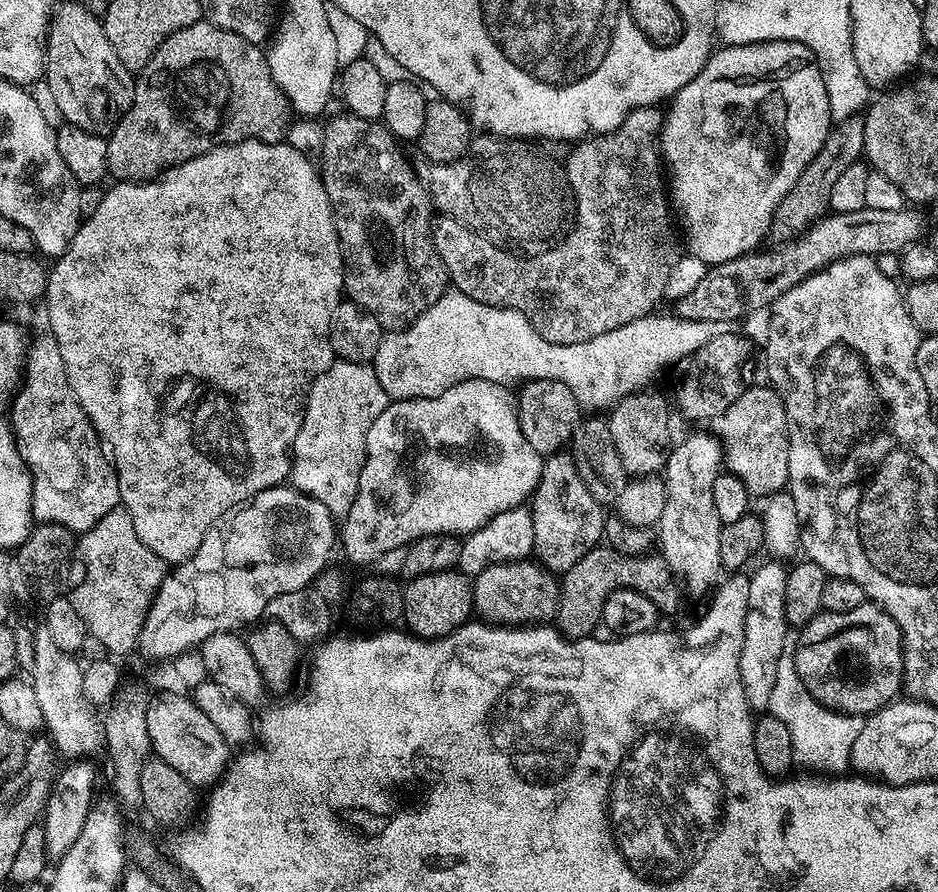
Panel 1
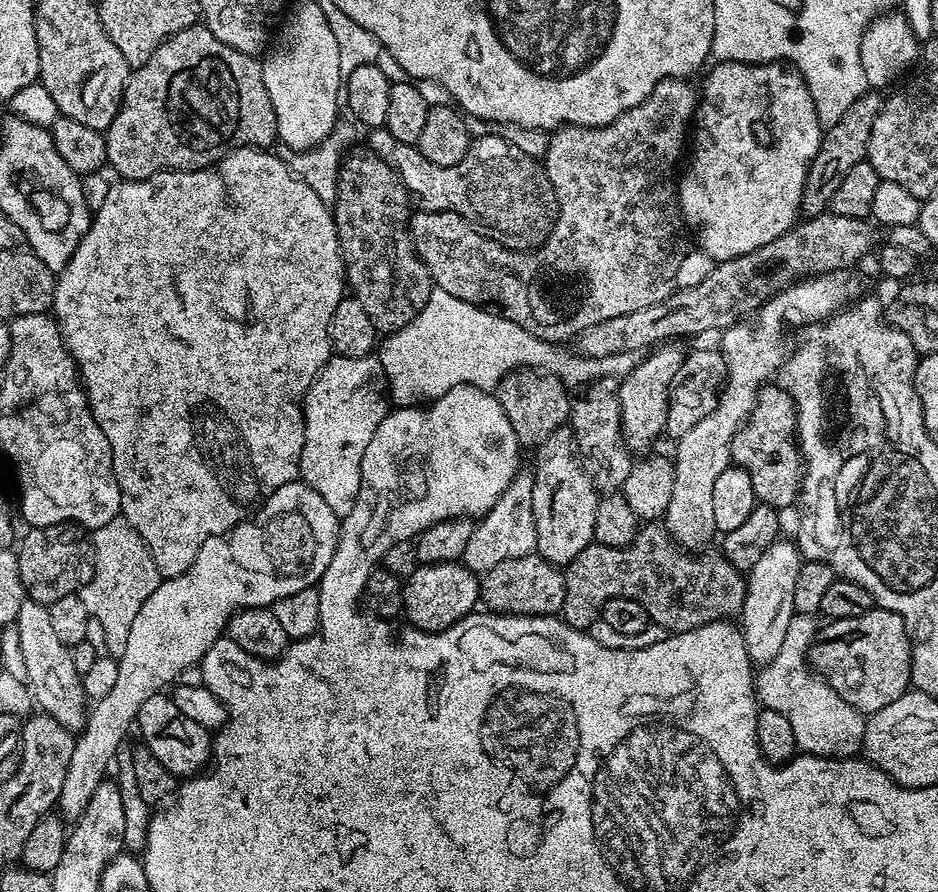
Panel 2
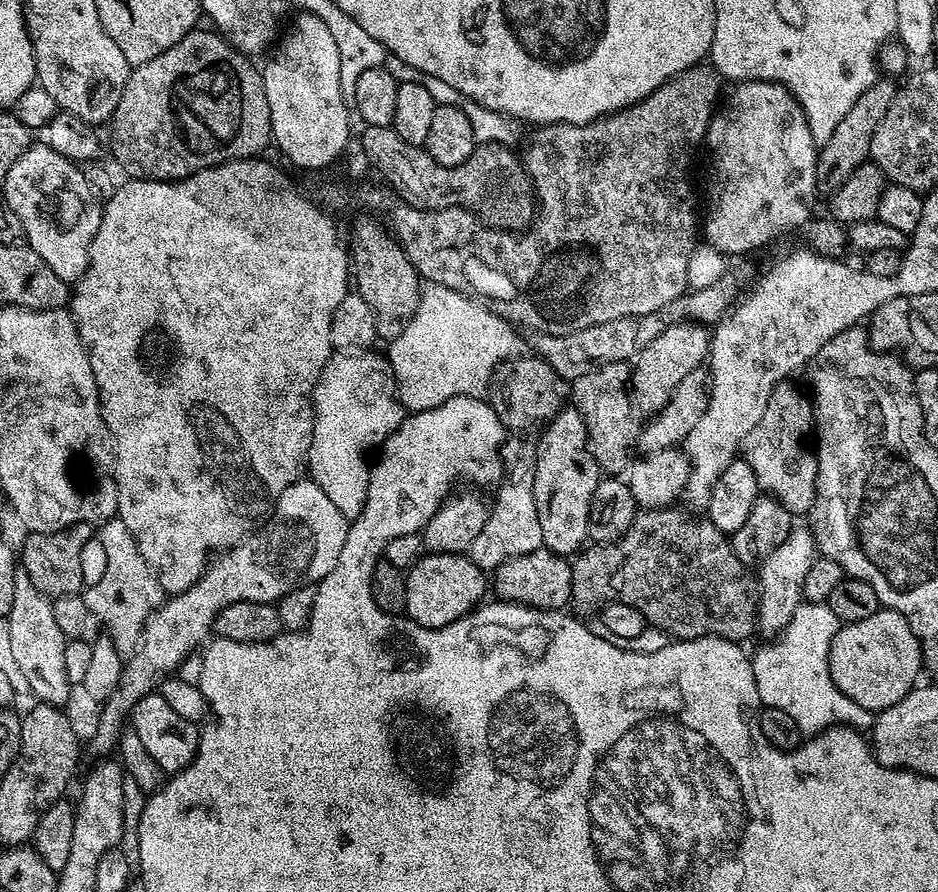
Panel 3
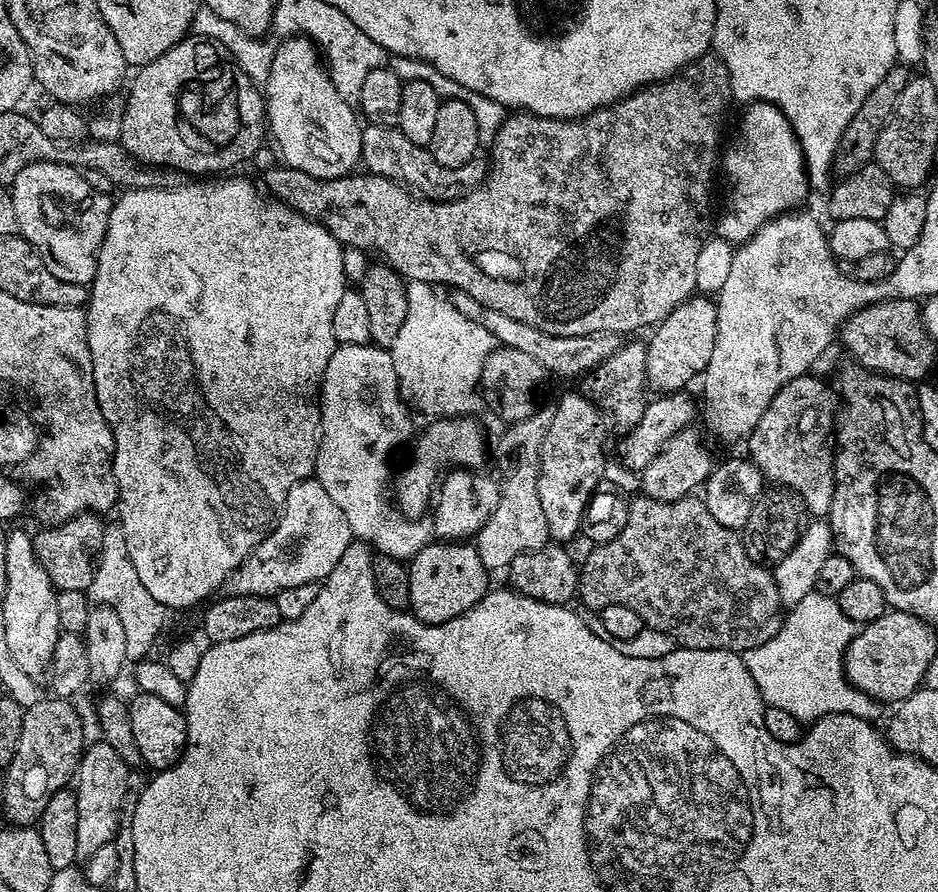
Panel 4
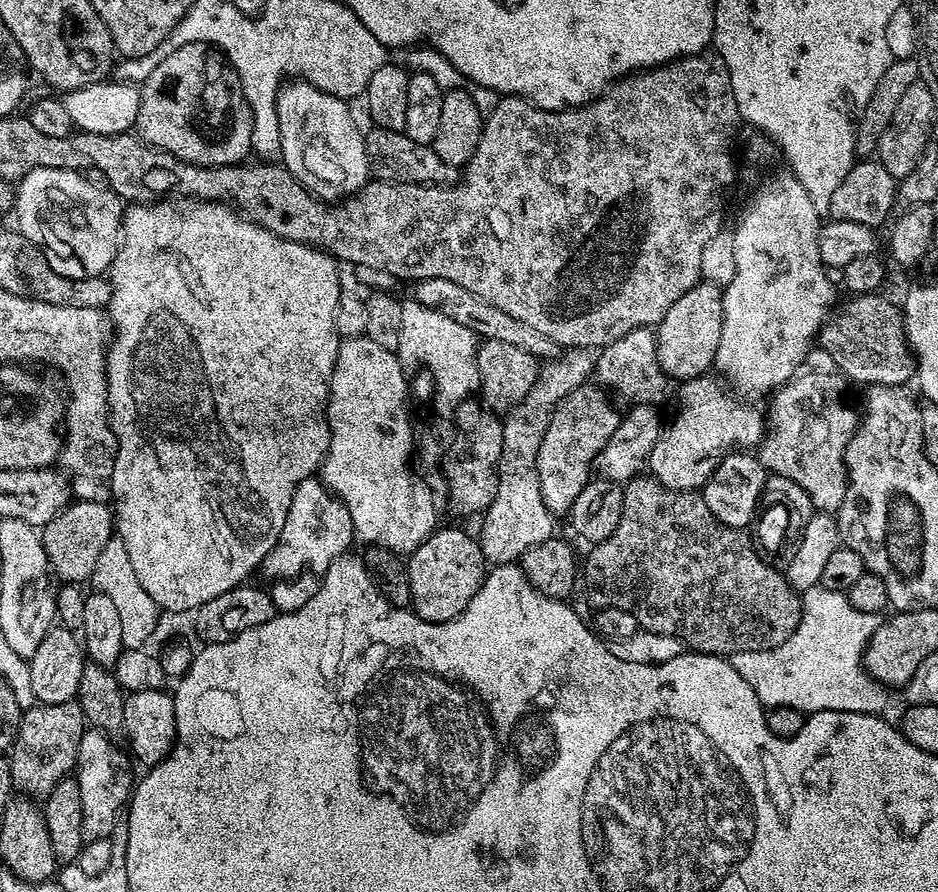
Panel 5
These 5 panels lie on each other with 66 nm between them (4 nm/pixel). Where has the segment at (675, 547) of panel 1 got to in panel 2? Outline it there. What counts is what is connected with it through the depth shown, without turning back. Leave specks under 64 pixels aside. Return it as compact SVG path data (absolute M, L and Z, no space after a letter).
M842 271L801 278L783 288L777 296L770 297L751 316L723 329L719 337L719 351L722 353L723 367L724 364L728 367L728 381L725 384L723 381L719 389L714 410L710 410L702 422L694 422L694 426L690 426L690 430L675 441L674 494L670 494L670 506L664 511L662 520L680 547L700 550L711 545L708 543L712 536L717 535L714 526L714 481L722 470L732 464L732 440L736 431L750 418L761 387L769 383L784 364L784 323L800 322L811 326L839 312L853 299L854 284L848 280L848 276L847 271Z

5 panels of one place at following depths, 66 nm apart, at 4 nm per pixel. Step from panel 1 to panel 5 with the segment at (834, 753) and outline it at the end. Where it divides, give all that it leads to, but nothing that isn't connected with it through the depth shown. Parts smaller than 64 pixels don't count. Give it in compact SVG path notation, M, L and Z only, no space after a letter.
M819 586L802 594L802 615L794 634L770 650L742 650L730 657L734 670L750 682L765 709L790 706L811 714L822 710L881 715L889 689L864 671L864 651L878 617L854 610L847 595Z

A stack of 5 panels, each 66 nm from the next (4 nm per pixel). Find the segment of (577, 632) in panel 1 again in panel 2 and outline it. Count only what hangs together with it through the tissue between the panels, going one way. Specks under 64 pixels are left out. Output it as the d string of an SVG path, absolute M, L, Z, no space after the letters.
M660 522L645 523L636 533L634 542L630 542L625 548L593 542L563 569L566 602L562 618L572 628L591 629L600 620L600 612L606 606L606 602L619 596L634 598L634 602L642 602L649 621L662 626L668 634L689 632L715 620L739 617L744 606L745 573L730 566L730 562L719 551L708 551L712 550L704 550L693 555L689 549L680 547L668 533L667 527Z

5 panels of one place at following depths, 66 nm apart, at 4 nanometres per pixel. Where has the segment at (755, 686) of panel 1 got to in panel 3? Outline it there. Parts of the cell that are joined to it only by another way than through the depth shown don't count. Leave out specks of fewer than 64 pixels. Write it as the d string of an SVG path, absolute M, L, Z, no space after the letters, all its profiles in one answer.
M796 526L786 538L786 542L782 542L782 546L778 546L778 550L774 550L774 554L770 554L770 558L766 558L763 564L759 565L756 622L759 631L761 633L764 631L768 635L765 637L775 638L779 636L790 622L790 618L794 618L794 610L802 602L802 582L806 582L806 574L809 573L810 566L816 560L817 555L816 539L812 536L811 527L800 528L800 526Z

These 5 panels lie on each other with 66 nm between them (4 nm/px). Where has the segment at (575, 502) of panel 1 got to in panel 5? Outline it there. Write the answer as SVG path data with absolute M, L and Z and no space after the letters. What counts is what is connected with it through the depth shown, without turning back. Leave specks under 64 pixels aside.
M589 382L583 384L578 390L566 394L566 398L560 400L560 404L554 410L550 418L550 426L546 426L546 435L542 437L542 446L538 446L536 455L536 469L540 475L540 489L546 506L552 511L553 517L567 517L574 506L574 498L582 494L582 490L588 485L594 476L594 461L602 446L610 442L610 434L618 430L622 419L621 413L616 413L616 408L611 404L609 393L603 387Z

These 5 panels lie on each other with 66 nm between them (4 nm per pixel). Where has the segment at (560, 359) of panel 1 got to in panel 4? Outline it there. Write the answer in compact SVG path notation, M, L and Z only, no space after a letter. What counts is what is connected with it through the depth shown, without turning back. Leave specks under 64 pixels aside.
M410 280L406 287L406 322L402 322L402 330L398 330L390 349L400 397L409 409L427 418L459 417L478 400L482 366L497 347L496 339L486 326L478 326L478 322L459 312L447 295L439 296L433 285Z

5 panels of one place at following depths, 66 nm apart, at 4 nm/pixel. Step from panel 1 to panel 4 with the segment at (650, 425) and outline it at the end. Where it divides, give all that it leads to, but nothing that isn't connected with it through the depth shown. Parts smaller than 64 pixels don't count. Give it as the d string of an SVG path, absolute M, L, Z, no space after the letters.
M693 294L655 325L652 334L646 340L647 387L657 388L655 391L660 394L687 389L687 384L706 370L706 362L710 362L714 350L714 337L718 334L715 303L707 295Z

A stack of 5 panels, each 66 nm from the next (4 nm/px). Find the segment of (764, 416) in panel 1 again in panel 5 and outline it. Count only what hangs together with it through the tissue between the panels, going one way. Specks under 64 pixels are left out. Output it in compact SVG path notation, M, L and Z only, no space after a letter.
M801 371L775 389L772 406L766 410L766 431L758 445L758 459L771 475L798 482L810 494L815 511L835 514L846 498L844 455L861 413L848 401L849 381L839 371L831 371Z

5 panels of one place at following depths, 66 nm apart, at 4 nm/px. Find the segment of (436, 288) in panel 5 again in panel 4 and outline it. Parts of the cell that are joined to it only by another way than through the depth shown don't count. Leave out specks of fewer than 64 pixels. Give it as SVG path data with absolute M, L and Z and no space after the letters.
M453 291L450 299L452 305L466 318L478 322L478 326L486 326L490 334L496 339L497 345L522 350L529 358L534 358L543 366L545 373L556 376L577 376L585 374L597 368L614 350L618 350L622 343L621 337L615 332L595 332L585 336L563 336L562 334L546 334L546 330L538 330L538 326L529 326L527 322L518 322L518 318L510 318L507 314L501 314L498 310L490 310L490 306L482 306L470 294Z

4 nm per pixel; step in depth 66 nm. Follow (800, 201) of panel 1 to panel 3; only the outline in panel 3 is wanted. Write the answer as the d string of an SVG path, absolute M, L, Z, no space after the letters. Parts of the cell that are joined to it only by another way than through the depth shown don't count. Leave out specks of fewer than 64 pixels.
M877 78L873 84L850 106L850 114L838 122L834 134L824 144L819 145L816 153L816 187L821 193L831 194L858 170L858 166L869 163L870 142L874 142L874 130L878 130L878 122L886 118L886 110L890 110L890 102L896 97L897 81L892 78Z

